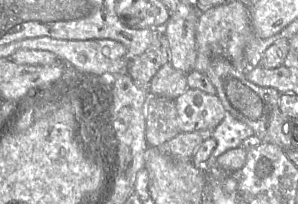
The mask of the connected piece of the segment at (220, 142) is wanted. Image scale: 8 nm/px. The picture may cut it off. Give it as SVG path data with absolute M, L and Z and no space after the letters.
M225 110L225 116L223 120L213 129L212 137L216 140L216 147L207 160L207 165L216 165L217 158L229 149L242 146L242 142L254 135L254 131L245 123L237 120L229 112Z

